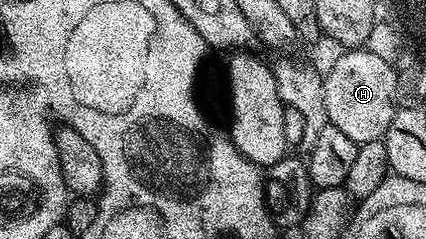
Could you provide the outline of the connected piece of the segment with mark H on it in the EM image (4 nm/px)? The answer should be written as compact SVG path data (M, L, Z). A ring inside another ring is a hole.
M348 49L332 63L332 68L324 75L324 96L326 113L331 126L342 129L350 141L357 145L366 141L383 139L394 113L396 103L397 68L388 64L377 54L367 49Z

